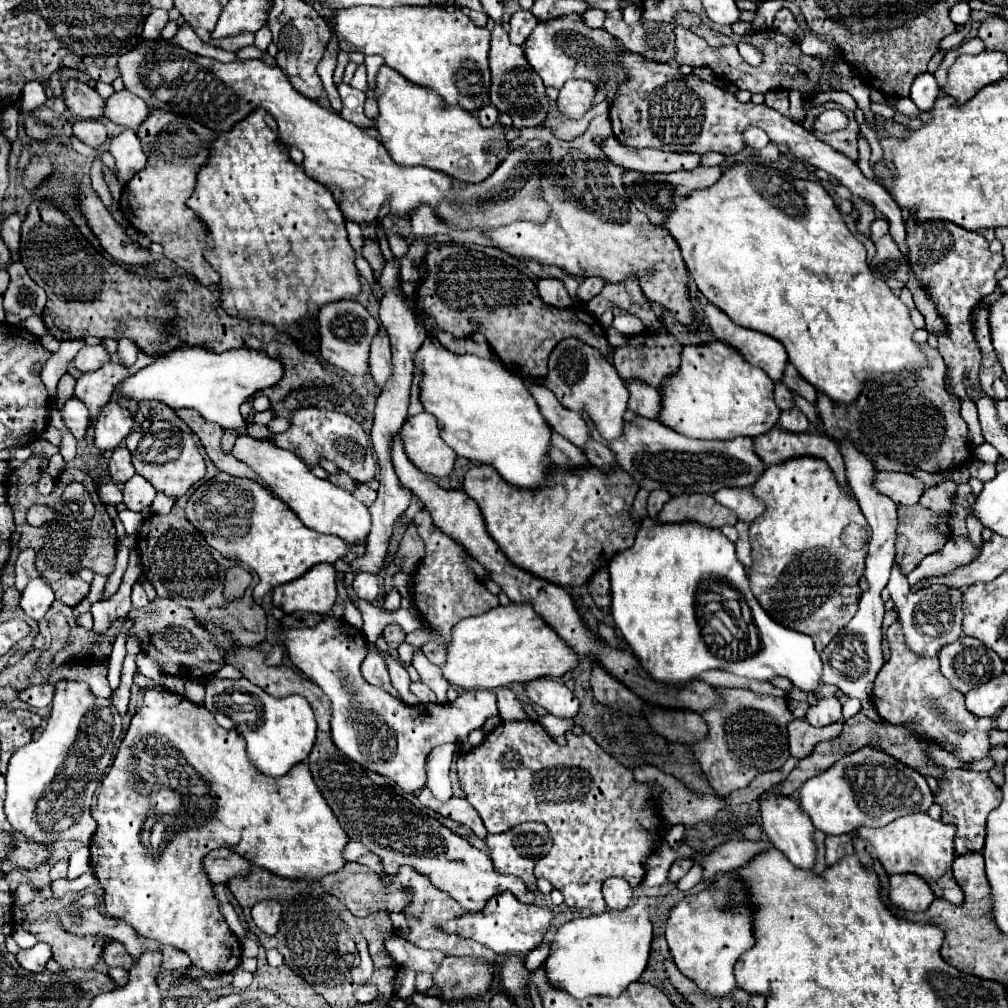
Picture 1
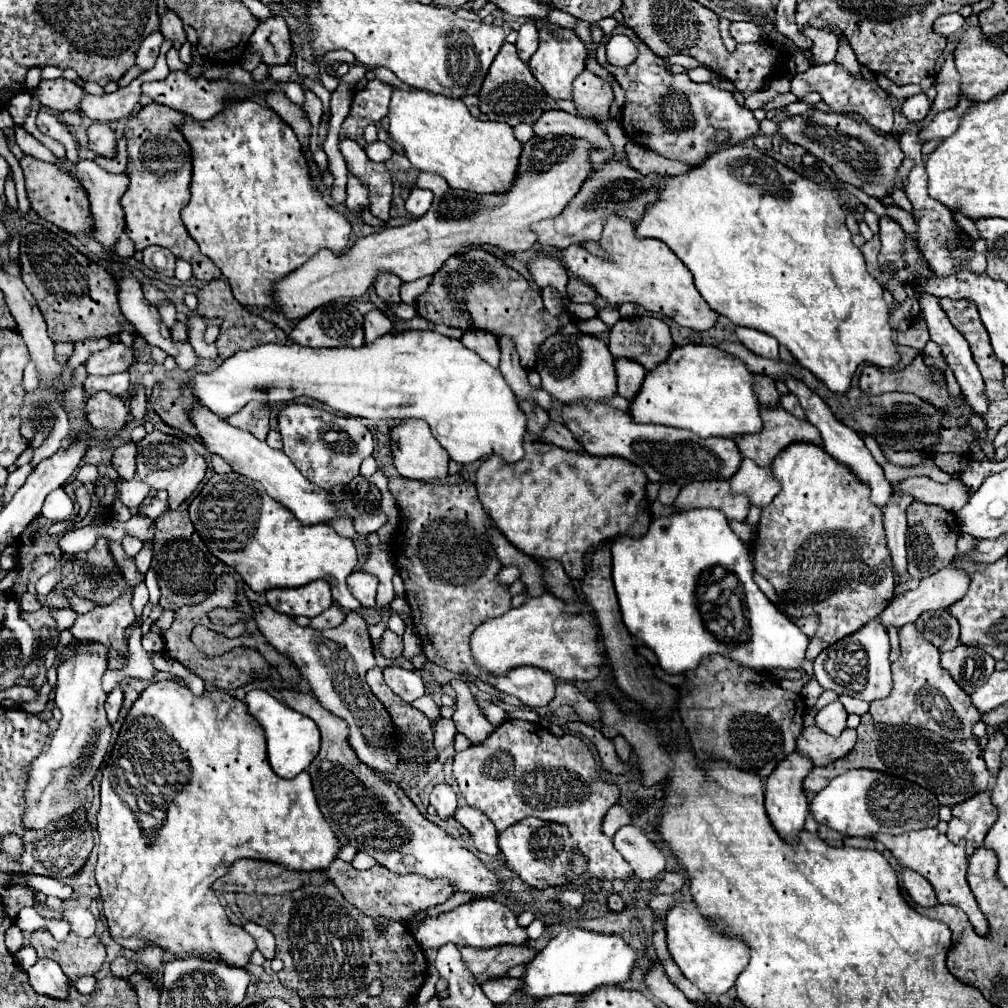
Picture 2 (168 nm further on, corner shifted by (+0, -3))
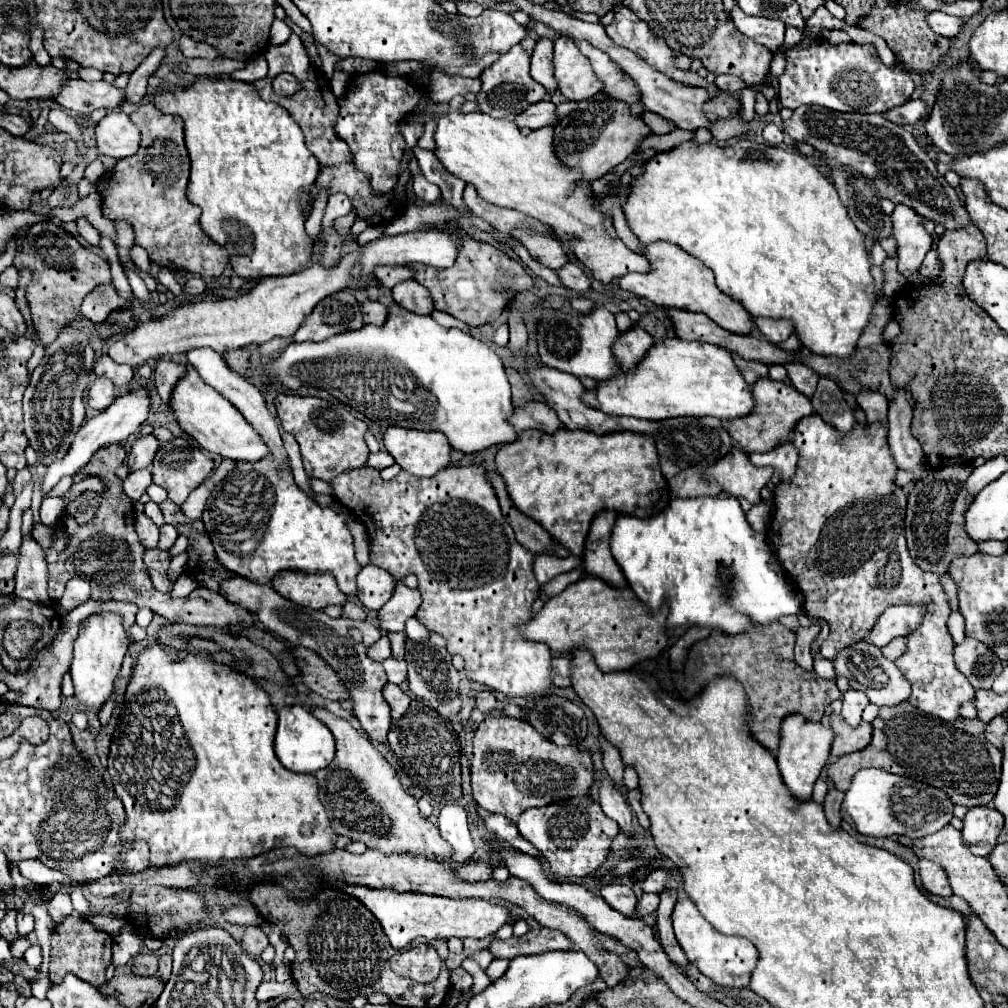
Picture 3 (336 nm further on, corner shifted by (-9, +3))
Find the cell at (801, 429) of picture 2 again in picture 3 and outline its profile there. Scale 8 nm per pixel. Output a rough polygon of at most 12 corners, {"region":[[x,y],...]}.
{"region":[[754,382],[752,414],[722,420],[748,454],[788,440],[814,414],[792,384]]}

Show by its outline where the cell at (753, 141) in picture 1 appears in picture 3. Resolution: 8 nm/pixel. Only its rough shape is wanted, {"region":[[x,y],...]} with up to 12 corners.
{"region":[[768,124],[764,140],[772,146],[782,144],[784,134],[780,128]]}

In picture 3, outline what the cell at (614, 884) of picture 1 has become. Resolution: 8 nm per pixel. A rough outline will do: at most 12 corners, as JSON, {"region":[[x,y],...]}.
{"region":[[624,884],[600,888],[600,896],[624,916],[636,910],[634,890]]}

